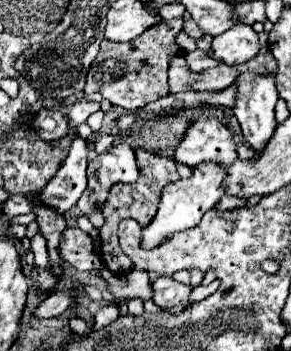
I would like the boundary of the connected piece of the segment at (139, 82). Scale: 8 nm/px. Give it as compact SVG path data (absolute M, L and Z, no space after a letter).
M182 19L162 21L146 29L140 37L128 43L102 41L96 61L90 65L86 75L84 93L100 93L112 105L118 105L126 111L138 111L144 105L156 101L158 97L168 95L168 67L170 59L180 51L176 37L182 31Z

